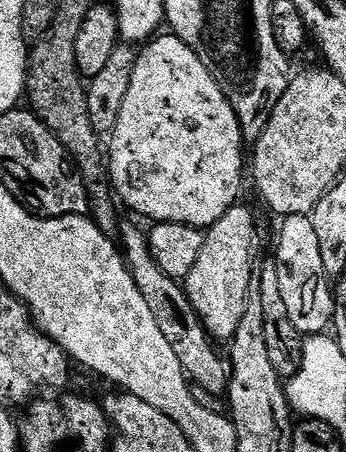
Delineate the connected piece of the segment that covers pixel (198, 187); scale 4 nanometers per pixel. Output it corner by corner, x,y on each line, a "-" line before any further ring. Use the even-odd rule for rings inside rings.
157,35
139,49
134,78
130,78
130,90
126,93
126,99
122,101
122,114
118,114
118,122
110,134
110,140
112,140
112,145
107,145
106,163
115,195
119,197
122,204
122,199
124,199
123,207
125,209
127,209
126,207
133,208
138,215
145,216
148,222
182,222
186,226
207,230
212,227
214,222
218,222
218,218
222,218
222,214
226,214
226,210
230,210
241,199
240,183
243,182
244,176
246,180
246,152
244,156
246,141
240,130
240,123
226,94
222,94
222,90
216,79
210,74
210,70
206,70
202,58
198,58
198,54
194,54
194,50
190,50
190,46
176,36

